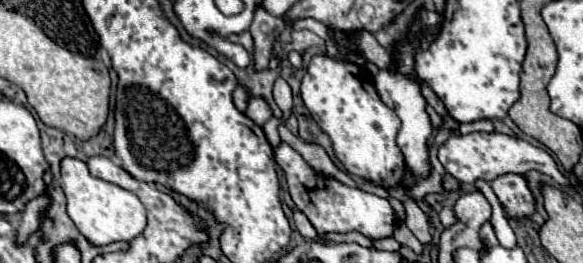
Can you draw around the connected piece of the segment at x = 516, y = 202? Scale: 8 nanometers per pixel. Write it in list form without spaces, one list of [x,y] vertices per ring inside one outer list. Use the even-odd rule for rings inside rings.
[[[516,173],[500,175],[492,181],[492,189],[500,205],[504,207],[504,213],[510,215],[512,219],[534,215],[536,199],[528,189],[528,181],[524,179],[524,175],[516,175]]]

